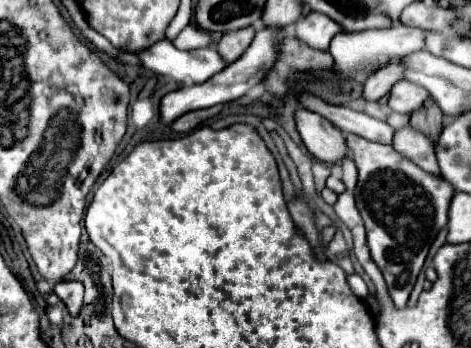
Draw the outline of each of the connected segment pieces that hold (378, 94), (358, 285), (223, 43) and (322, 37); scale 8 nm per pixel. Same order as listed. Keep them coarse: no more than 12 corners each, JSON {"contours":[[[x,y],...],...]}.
{"contours":[[[389,62],[365,82],[363,98],[383,98],[403,78],[405,64]],[[351,274],[349,280],[351,290],[359,298],[365,298],[367,284],[357,274]],[[254,26],[223,34],[217,52],[231,64],[249,47]],[[311,12],[293,24],[295,38],[325,52],[341,24]]]}

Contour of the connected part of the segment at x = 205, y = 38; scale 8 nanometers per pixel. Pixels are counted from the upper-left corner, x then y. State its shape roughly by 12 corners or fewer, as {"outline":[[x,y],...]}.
{"outline":[[187,28],[173,40],[181,50],[215,46],[211,34]]}

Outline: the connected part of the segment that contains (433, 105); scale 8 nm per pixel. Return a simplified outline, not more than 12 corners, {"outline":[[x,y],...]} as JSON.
{"outline":[[431,98],[411,112],[411,126],[437,142],[443,112]]}

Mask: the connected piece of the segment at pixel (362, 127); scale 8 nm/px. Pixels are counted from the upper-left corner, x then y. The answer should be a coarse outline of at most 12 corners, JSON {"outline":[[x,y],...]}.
{"outline":[[301,92],[297,100],[339,130],[391,144],[393,128],[363,112]]}

